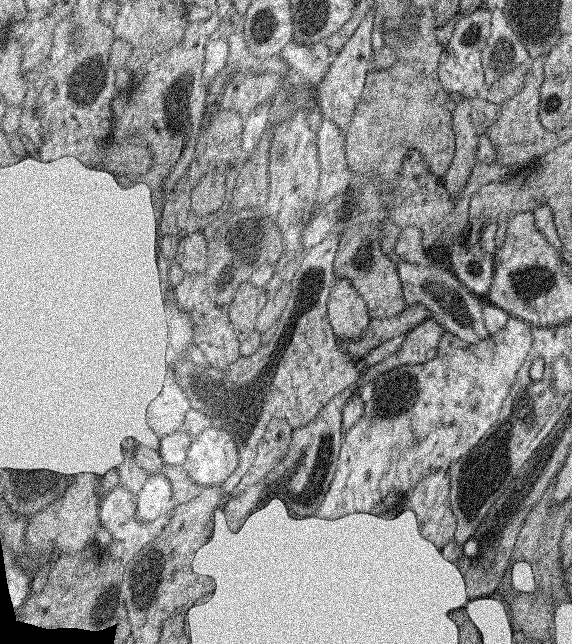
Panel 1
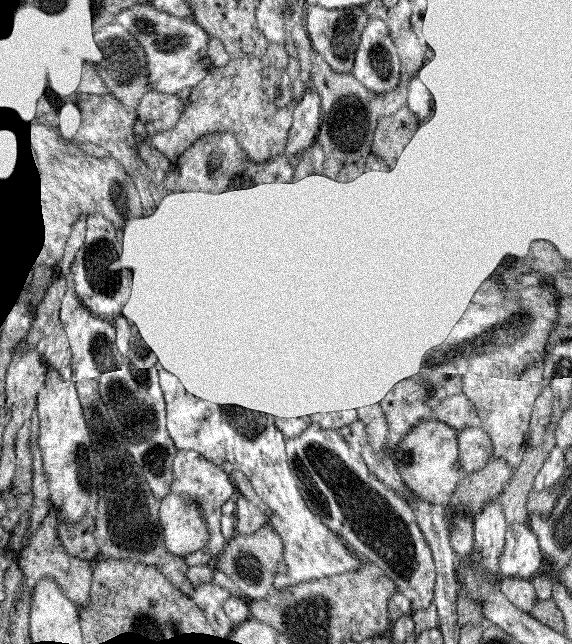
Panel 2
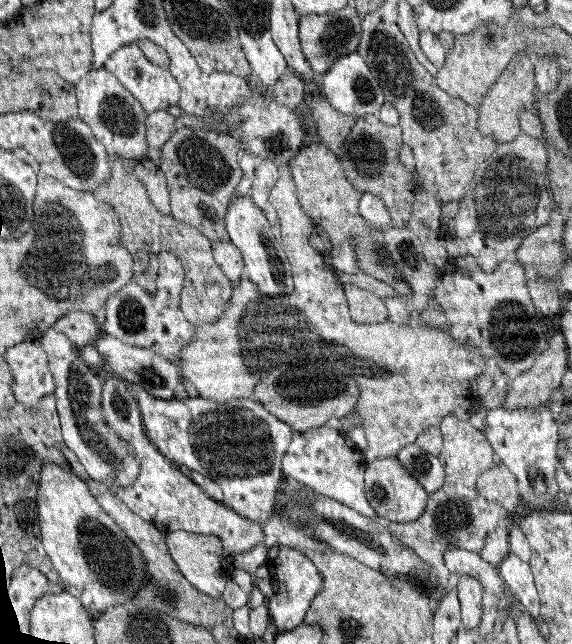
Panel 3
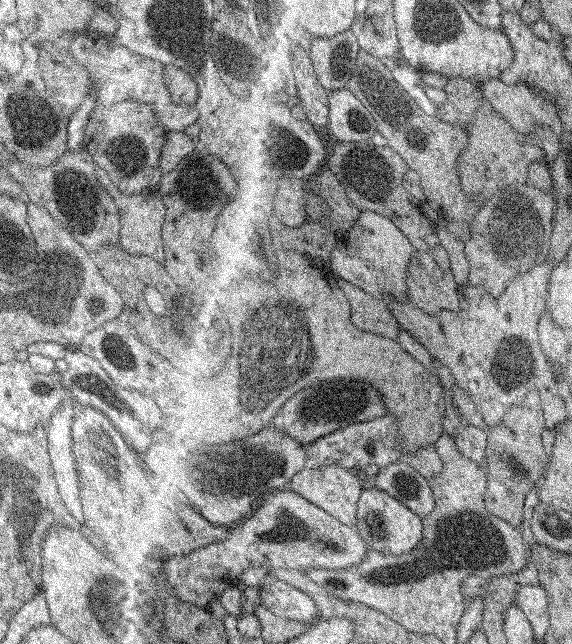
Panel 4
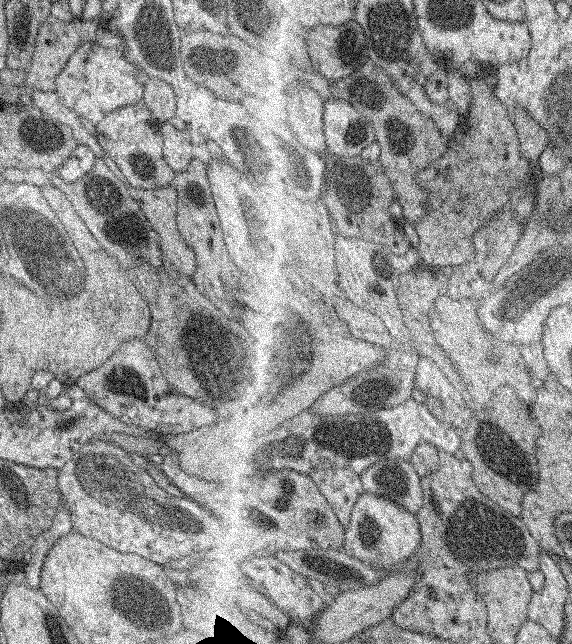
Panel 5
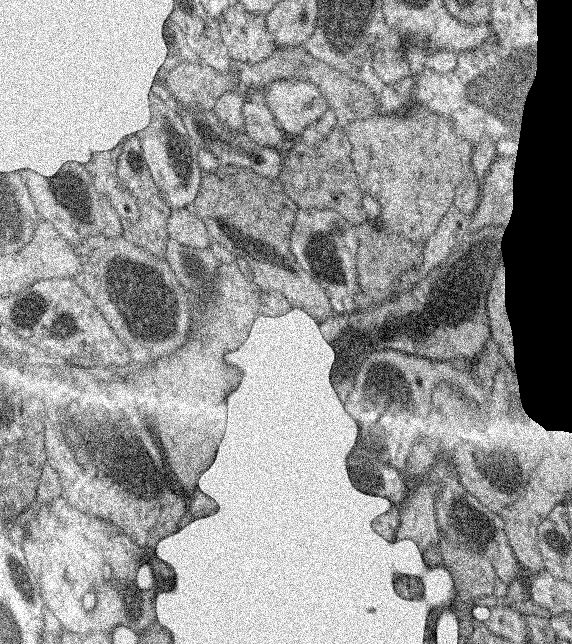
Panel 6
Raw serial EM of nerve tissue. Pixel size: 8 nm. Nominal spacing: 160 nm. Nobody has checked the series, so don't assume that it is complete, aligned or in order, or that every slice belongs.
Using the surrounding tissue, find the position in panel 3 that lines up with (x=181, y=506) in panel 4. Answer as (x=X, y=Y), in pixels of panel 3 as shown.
(x=195, y=482)

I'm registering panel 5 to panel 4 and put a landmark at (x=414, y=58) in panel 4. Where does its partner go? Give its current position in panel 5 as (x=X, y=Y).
(x=424, y=45)

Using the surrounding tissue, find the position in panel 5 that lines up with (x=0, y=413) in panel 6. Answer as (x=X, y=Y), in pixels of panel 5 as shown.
(x=12, y=480)

